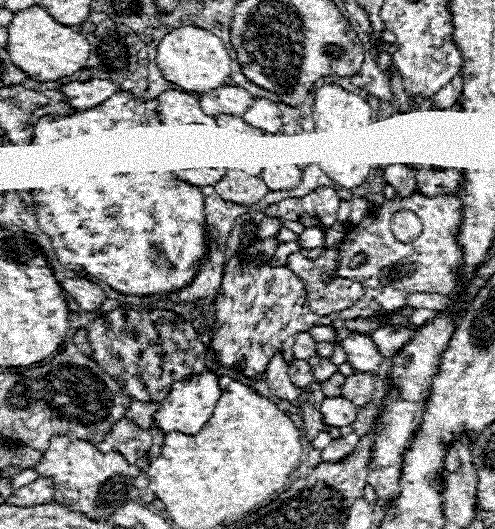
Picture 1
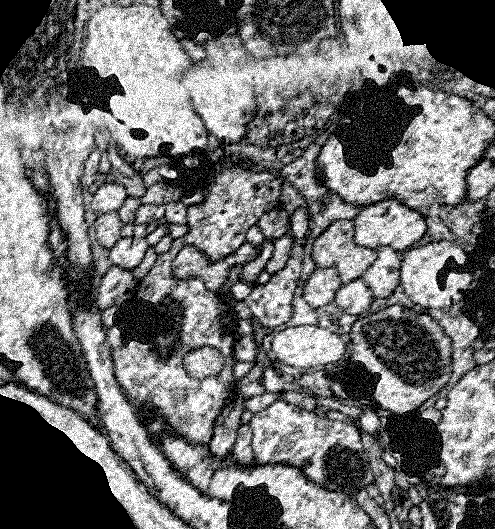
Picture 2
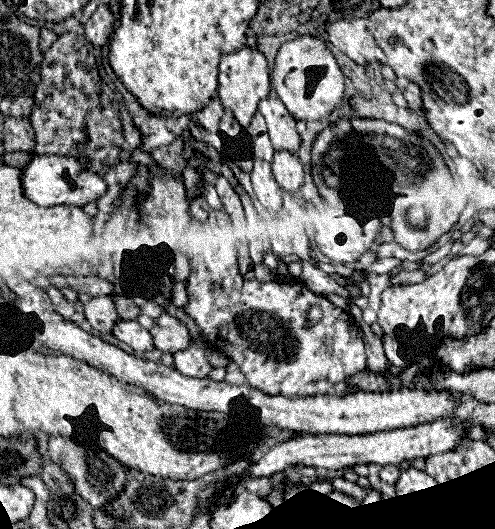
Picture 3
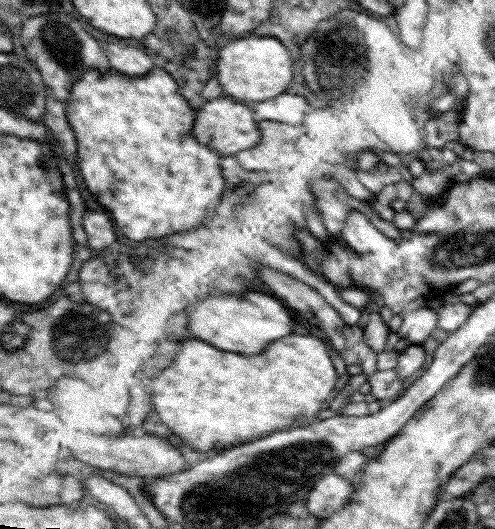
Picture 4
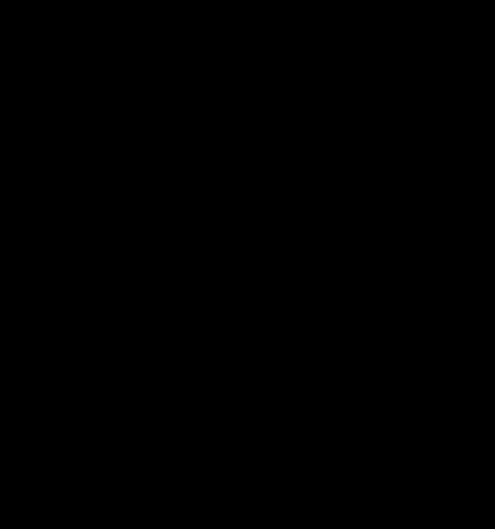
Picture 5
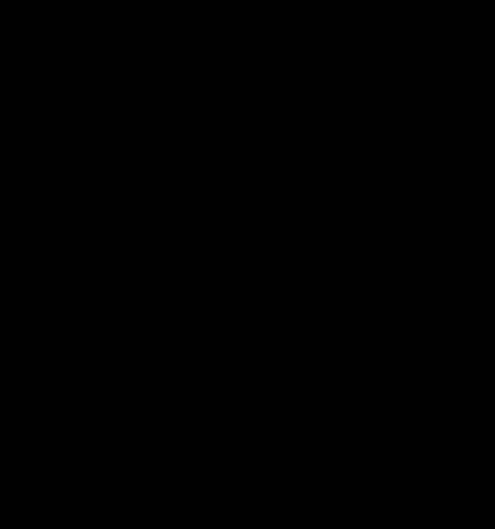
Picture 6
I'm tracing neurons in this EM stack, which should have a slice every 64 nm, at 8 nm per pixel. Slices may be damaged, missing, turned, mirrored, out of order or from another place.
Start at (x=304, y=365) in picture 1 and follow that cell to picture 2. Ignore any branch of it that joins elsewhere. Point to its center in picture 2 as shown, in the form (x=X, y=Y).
(x=160, y=194)

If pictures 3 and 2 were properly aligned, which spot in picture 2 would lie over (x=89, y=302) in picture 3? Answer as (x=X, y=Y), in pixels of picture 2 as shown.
(x=109, y=186)

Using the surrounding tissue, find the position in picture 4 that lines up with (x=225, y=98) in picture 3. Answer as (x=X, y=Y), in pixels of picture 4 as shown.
(x=229, y=152)

